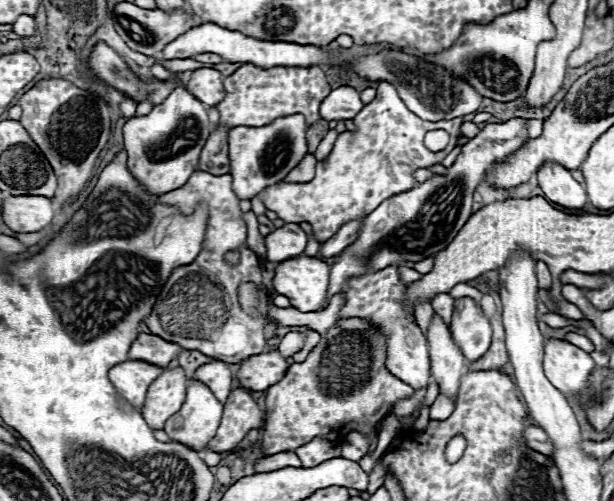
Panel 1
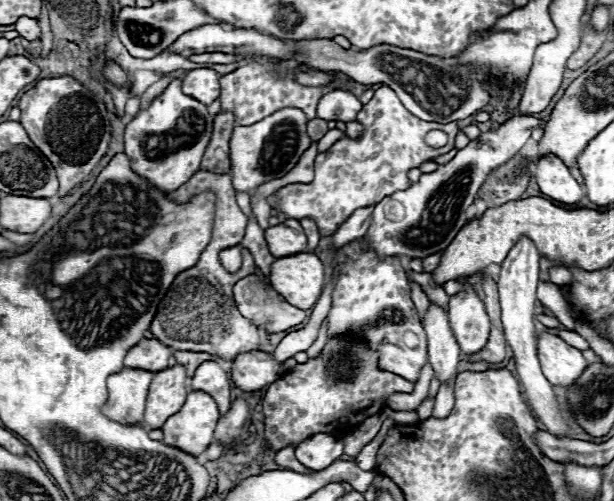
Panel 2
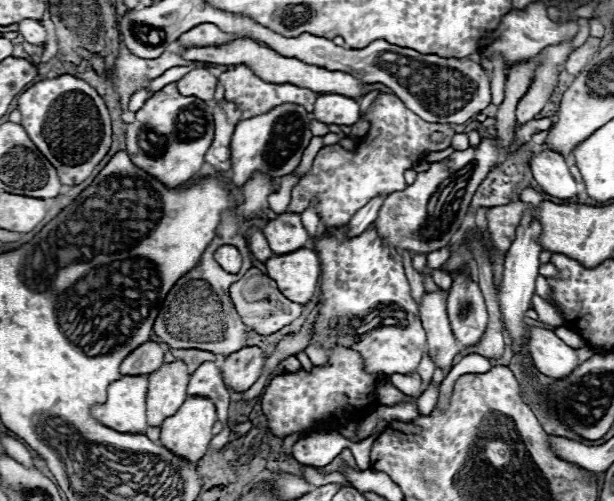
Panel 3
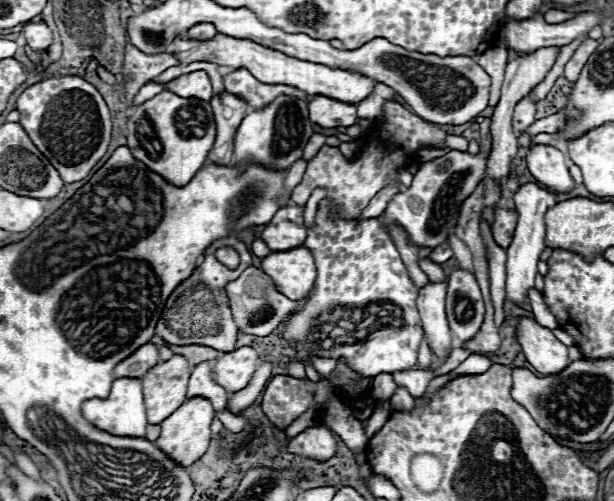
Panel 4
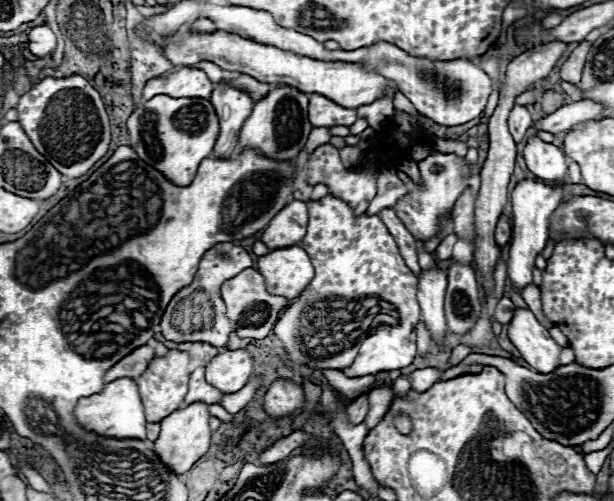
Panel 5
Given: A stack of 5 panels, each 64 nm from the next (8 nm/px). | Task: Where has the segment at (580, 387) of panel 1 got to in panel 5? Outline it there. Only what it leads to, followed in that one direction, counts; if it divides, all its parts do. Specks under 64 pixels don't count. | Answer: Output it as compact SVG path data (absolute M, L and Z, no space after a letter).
M516 308L510 322L508 336L520 350L522 358L540 374L550 374L560 366L562 346L554 342L548 328L544 328L530 310Z

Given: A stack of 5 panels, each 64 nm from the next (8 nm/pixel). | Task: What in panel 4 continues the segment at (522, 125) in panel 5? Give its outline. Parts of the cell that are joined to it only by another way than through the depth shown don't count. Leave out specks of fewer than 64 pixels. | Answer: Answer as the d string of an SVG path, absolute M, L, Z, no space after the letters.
M526 96L526 98L522 98L520 102L518 102L518 106L516 106L516 110L514 110L514 132L516 134L522 134L536 118L534 118L534 114L536 114L536 100L532 100L530 96Z

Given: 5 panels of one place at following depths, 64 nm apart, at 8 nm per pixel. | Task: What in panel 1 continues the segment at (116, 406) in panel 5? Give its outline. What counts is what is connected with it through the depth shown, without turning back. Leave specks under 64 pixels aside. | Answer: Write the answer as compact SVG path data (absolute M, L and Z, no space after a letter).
M122 362L110 370L110 382L128 400L134 408L142 408L148 386L164 372L166 368L152 366L148 362Z

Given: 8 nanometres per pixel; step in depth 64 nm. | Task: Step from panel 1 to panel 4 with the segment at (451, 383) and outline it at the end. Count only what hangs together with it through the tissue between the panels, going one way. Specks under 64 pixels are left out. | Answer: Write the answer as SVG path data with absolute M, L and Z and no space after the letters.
M426 284L418 294L418 310L422 318L422 328L426 334L426 342L436 358L446 360L452 352L452 334L448 328L446 312L444 312L446 284Z

